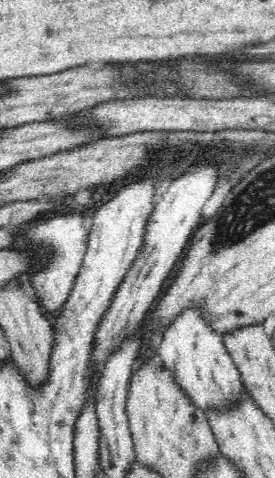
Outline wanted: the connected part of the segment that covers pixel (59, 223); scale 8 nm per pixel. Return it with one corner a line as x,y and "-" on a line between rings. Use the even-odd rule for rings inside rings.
52,213
21,231
27,242
40,245
45,251
51,251
51,257
44,261
42,271
36,271
32,275
32,287
35,289
38,306
43,313
58,309
59,305
63,307
71,294
73,283
87,251
89,233
83,228
84,219
82,214
78,213

